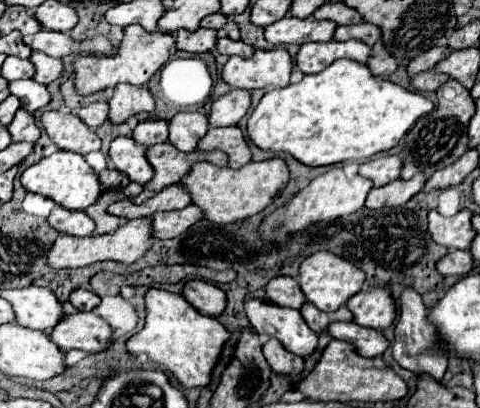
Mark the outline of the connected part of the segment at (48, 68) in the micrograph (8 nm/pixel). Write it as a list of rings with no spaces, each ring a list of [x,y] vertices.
[[[33,51],[31,61],[37,67],[37,73],[33,79],[37,79],[39,83],[49,85],[51,81],[61,77],[61,73],[63,73],[63,59],[51,59],[49,55],[43,55],[41,51]]]

